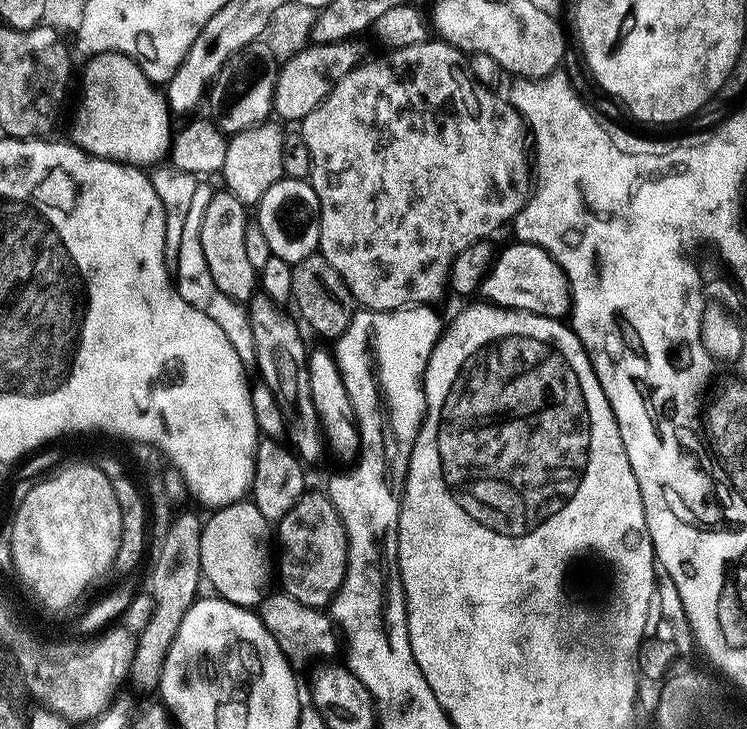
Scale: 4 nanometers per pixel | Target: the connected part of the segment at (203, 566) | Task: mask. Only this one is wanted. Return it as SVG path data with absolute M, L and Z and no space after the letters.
M251 499L238 500L215 509L209 520L203 521L202 542L200 543L200 570L205 581L212 583L211 591L220 599L236 604L239 608L255 609L265 596L269 595L268 583L274 580L274 528L258 510Z

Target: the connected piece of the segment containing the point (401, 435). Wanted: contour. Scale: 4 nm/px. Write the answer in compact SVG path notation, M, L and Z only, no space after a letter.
M409 306L407 308L395 308L393 312L384 312L384 320L380 320L380 365L382 366L382 370L378 373L378 379L380 381L380 391L382 393L383 399L386 401L386 424L390 429L391 435L394 437L396 435L396 440L400 444L407 445L409 443L410 438L414 438L416 435L420 433L420 423L424 420L424 411L428 408L428 403L426 402L426 398L424 397L424 371L426 370L426 366L428 365L428 359L430 358L430 354L434 350L434 346L437 344L439 340L442 338L442 323L440 324L440 316L435 312L435 307L432 306Z

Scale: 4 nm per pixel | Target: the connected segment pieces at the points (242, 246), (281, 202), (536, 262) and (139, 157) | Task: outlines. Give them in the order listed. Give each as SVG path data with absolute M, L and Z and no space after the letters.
M226 190L213 191L210 206L202 214L202 254L206 254L206 266L210 266L210 278L214 278L218 290L226 298L241 302L251 301L258 292L258 270L250 266L246 255L246 230L250 226L249 209L234 194Z
M282 178L270 186L270 190L262 194L254 220L262 234L266 234L266 246L270 246L272 254L290 265L302 262L302 258L313 255L320 247L320 207L307 179Z
M512 242L512 245L509 246L508 249L505 250L504 253L497 255L495 259L493 259L491 267L488 272L484 275L484 280L481 281L479 289L479 295L484 295L483 299L487 301L489 305L495 305L498 308L511 308L518 312L532 312L535 316L551 316L553 318L564 318L569 315L570 307L572 304L572 295L568 290L568 280L564 276L564 272L558 266L558 262L548 253L546 250L542 250L536 244L525 244L523 242Z
M101 52L86 63L80 108L70 136L73 144L100 159L119 160L137 167L146 168L163 161L160 159L163 156L165 159L171 147L172 116L161 91L126 55Z

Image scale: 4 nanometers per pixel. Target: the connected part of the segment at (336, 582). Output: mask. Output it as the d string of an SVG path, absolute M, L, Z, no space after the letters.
M312 490L304 493L277 523L276 542L276 572L281 589L303 605L319 609L329 605L348 568L348 536L341 516L327 495Z

